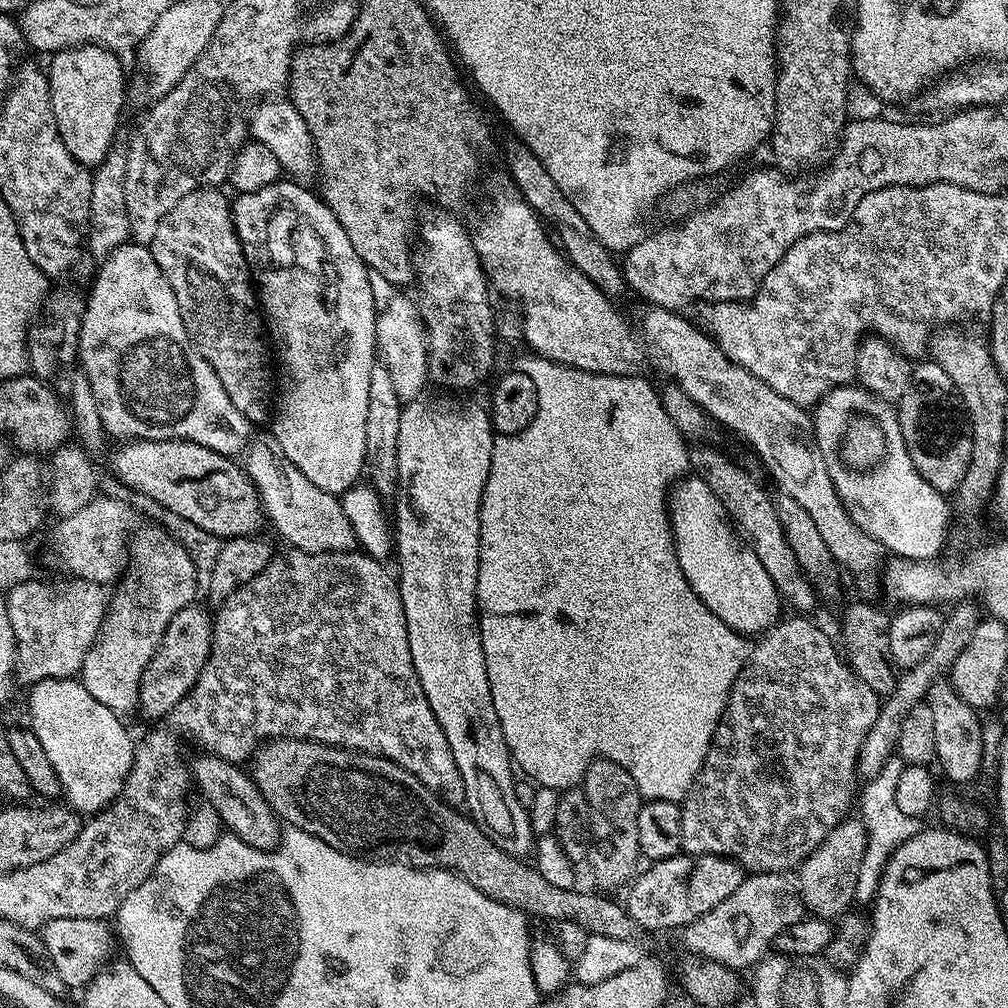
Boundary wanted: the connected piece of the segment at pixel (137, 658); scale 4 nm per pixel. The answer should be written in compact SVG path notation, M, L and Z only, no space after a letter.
M152 532L141 544L131 545L130 568L131 571L136 571L136 576L129 575L123 581L124 589L117 596L115 593L111 597L110 607L108 613L104 615L100 633L96 635L96 640L90 646L78 673L78 679L86 686L86 690L90 690L90 694L94 694L94 698L98 698L102 706L118 714L137 711L138 690L150 658L154 658L174 614L189 607L196 596L196 564L192 561L191 554L178 541L168 540L164 532Z

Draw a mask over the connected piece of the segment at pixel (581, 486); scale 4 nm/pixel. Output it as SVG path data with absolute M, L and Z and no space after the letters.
M532 354L527 355L514 364L514 368L515 371L527 372L534 378L534 390L538 390L538 414L534 414L534 422L530 422L530 426L526 426L526 430L509 436L497 435L494 442L494 454L490 462L490 474L486 478L486 486L480 503L480 565L478 566L478 586L476 587L476 611L480 621L482 650L486 654L486 674L490 678L490 694L494 698L494 710L498 710L498 722L502 726L502 734L508 742L508 750L512 754L515 767L519 771L521 768L529 776L525 777L539 787L557 790L575 788L583 781L592 761L601 759L618 762L618 766L622 766L622 770L626 770L626 774L630 774L630 778L634 778L634 786L638 786L641 797L645 801L683 801L692 789L692 784L696 780L697 774L700 773L701 766L704 765L704 757L712 745L712 739L724 713L724 705L728 702L730 690L734 686L738 674L743 670L744 663L748 661L748 655L752 652L749 637L726 626L726 622L722 622L722 618L718 618L718 614L714 614L707 608L702 602L702 598L698 598L698 594L694 594L690 582L686 582L686 574L682 574L678 564L678 554L675 542L672 540L672 523L668 517L668 493L672 485L689 471L690 448L687 448L689 445L686 443L686 437L678 430L678 426L674 426L674 422L670 422L670 414L666 414L666 410L662 406L657 385L654 386L650 381L643 380L645 378L643 375L598 374L577 368L566 368L562 364L553 364L550 360L537 358Z

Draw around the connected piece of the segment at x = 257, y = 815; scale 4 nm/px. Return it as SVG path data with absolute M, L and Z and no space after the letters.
M200 754L196 761L191 761L190 776L194 786L200 790L203 803L212 804L218 810L221 825L231 835L238 837L248 846L271 850L280 842L282 835L282 821L276 812L262 798L251 775L241 765L232 764L211 754Z

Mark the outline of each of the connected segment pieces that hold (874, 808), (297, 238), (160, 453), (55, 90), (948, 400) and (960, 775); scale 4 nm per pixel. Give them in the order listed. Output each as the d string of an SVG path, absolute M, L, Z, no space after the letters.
M888 772L888 776L877 774L865 784L868 785L865 788L863 785L862 795L858 800L858 816L863 821L866 831L868 831L868 841L866 842L865 857L862 858L862 868L858 873L855 903L868 906L873 903L876 891L879 890L879 880L883 868L896 848L902 846L904 842L917 833L918 825L916 824L918 824L918 820L917 817L907 816L902 814L902 810L898 810L898 802L894 802L892 772Z
M281 178L275 184L262 186L262 190L257 192L239 193L235 197L237 200L231 201L230 207L232 221L236 227L244 256L248 259L249 265L254 266L250 279L255 285L256 295L262 305L266 336L274 349L274 360L278 365L278 395L275 397L274 411L270 416L270 425L272 424L270 435L278 442L282 455L290 458L290 462L294 462L294 466L298 466L298 470L302 470L302 474L306 474L306 478L310 478L310 482L314 482L318 490L326 490L330 494L340 496L359 481L356 479L359 478L360 472L362 476L366 468L364 458L366 454L366 406L370 402L370 374L378 364L376 347L378 303L376 304L376 296L372 293L373 277L370 275L370 270L364 265L362 258L358 258L358 250L350 246L350 238L346 236L342 222L333 214L330 206L308 188L310 187L291 178Z
M130 440L121 443L121 448L112 456L112 472L128 488L133 488L136 492L141 492L144 496L149 496L156 504L161 504L168 512L173 512L180 520L185 520L188 524L193 524L196 528L201 528L204 532L209 532L212 536L219 538L231 538L234 536L255 536L261 531L260 527L265 527L266 517L264 515L264 506L260 503L260 495L254 486L254 482L248 477L248 473L233 457L223 456L206 446L198 446L189 440Z
M86 44L75 48L67 48L64 52L57 52L51 57L52 60L46 64L46 75L48 78L48 89L50 90L50 102L54 110L54 118L58 122L58 134L62 134L62 142L66 142L66 150L70 150L70 154L84 165L85 168L92 170L107 158L109 152L113 151L114 144L112 139L116 136L116 127L120 124L120 111L124 108L124 68L120 65L121 57L117 53L112 52L109 48L103 48L97 44Z
M935 362L917 363L910 374L910 386L898 401L896 416L900 419L902 438L910 454L912 464L934 486L945 494L955 493L966 478L966 466L970 466L970 450L974 450L972 427L966 406L946 370Z
M941 678L930 686L926 703L934 714L935 749L937 750L935 763L940 764L944 776L953 780L956 786L971 785L972 779L980 772L984 764L986 753L984 750L984 730L981 713L962 702L960 695L947 679Z

